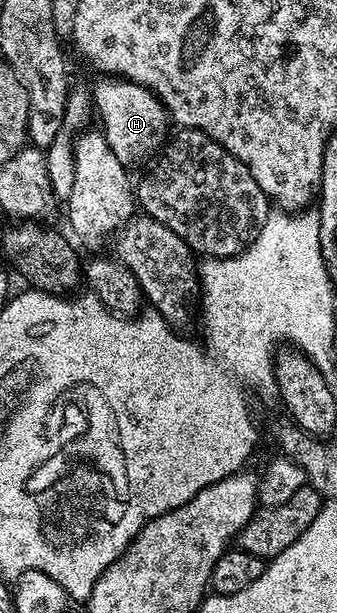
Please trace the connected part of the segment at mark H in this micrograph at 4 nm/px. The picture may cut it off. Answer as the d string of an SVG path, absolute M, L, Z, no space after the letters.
M105 75L93 87L93 107L101 119L102 133L115 157L126 167L152 158L163 147L169 135L168 109L149 89L125 78Z

